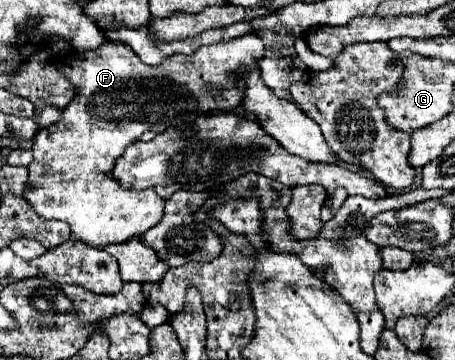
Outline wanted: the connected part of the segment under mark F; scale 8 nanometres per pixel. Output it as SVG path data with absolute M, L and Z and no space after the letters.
M244 34L232 42L210 44L196 50L192 56L174 54L158 66L142 64L130 46L122 42L104 42L98 48L66 54L56 60L60 72L76 86L80 92L62 114L65 125L62 129L56 124L40 130L34 137L34 160L28 166L28 186L24 198L36 210L38 216L46 220L64 220L70 224L72 238L82 240L94 248L104 248L108 244L118 244L130 236L140 236L152 226L156 226L164 216L164 198L160 198L154 189L147 188L140 192L126 190L110 178L110 170L116 164L116 158L124 154L128 144L140 138L142 132L154 130L164 132L170 126L182 126L194 122L198 116L208 112L230 112L234 110L244 94L244 80L240 72L246 66L260 62L264 54L264 44L256 34Z

